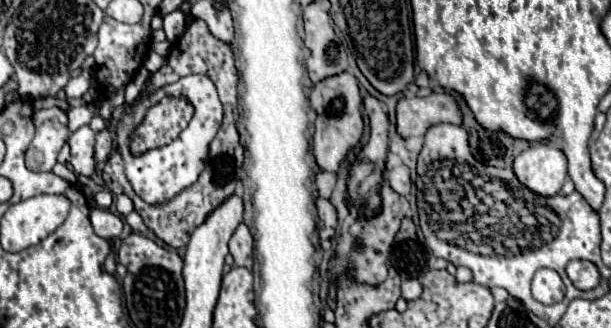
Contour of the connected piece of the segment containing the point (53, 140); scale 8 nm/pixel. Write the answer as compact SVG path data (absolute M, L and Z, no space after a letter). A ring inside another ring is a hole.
M42 109L34 113L36 135L26 151L26 165L30 171L52 171L56 157L68 139L66 115L62 109Z

